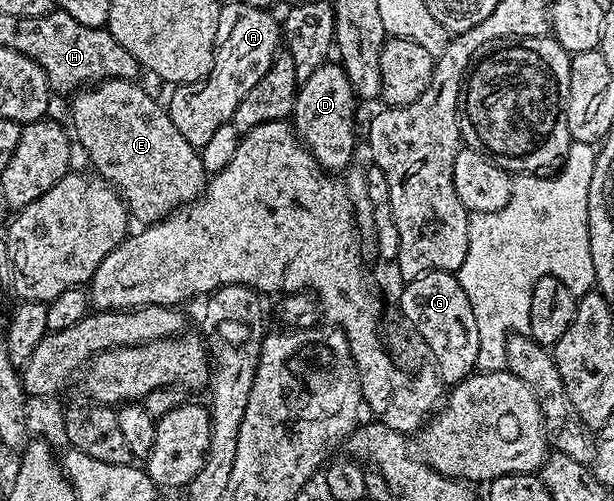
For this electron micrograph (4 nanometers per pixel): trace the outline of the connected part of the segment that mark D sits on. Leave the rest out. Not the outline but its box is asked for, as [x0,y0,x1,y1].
[292,63,354,170]

